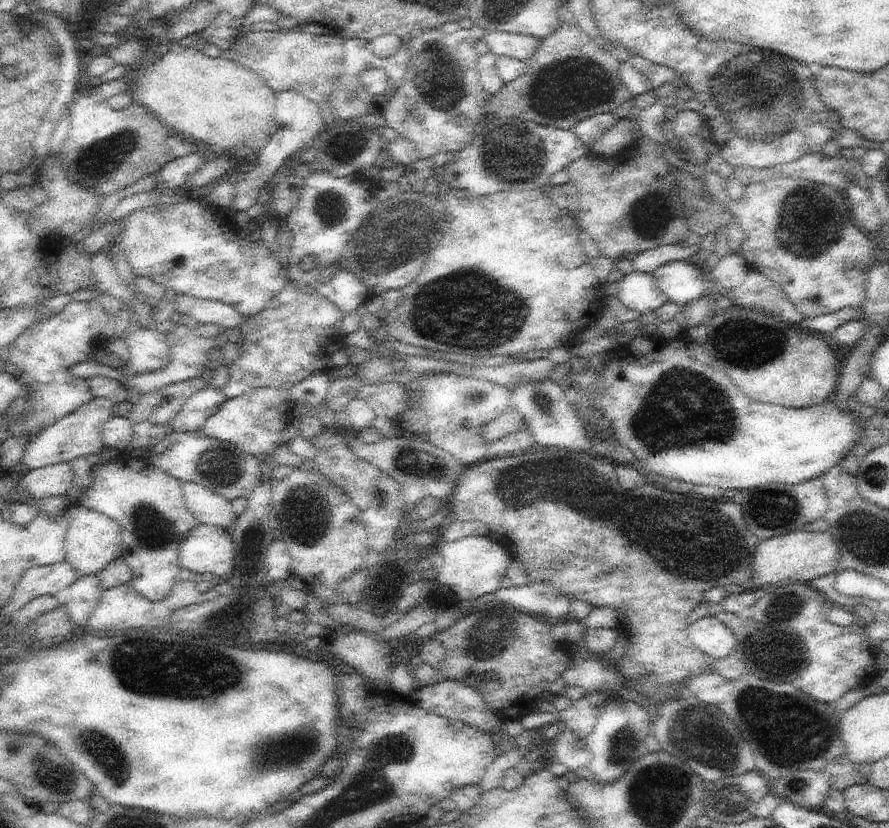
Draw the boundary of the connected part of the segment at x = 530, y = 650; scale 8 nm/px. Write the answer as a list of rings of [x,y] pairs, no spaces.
[[[502,602],[502,606],[494,606],[490,610],[471,611],[466,616],[460,616],[453,626],[444,630],[437,636],[439,642],[446,650],[444,664],[440,668],[420,665],[413,668],[415,678],[423,686],[432,686],[444,680],[458,680],[462,684],[472,686],[480,692],[490,711],[498,715],[504,722],[520,721],[525,715],[531,713],[536,700],[541,698],[544,691],[550,691],[556,679],[574,664],[574,657],[570,656],[567,647],[569,642],[557,642],[552,636],[550,624],[541,622],[527,612],[520,611],[510,602]]]

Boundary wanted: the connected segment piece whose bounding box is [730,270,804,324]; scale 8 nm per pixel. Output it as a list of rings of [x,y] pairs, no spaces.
[[[750,270],[748,277],[730,294],[732,303],[742,307],[764,310],[768,314],[778,314],[792,324],[804,320],[780,288],[780,284],[764,278],[756,270]]]

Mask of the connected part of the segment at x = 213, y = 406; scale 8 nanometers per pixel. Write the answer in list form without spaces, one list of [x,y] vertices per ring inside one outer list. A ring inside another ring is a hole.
[[[210,386],[192,394],[172,422],[173,431],[200,431],[200,428],[208,422],[208,418],[216,414],[227,400],[223,390]]]

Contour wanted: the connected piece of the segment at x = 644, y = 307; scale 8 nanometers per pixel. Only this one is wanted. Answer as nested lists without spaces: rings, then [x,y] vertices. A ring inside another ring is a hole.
[[[634,270],[620,282],[618,300],[630,310],[646,315],[668,302],[668,296],[660,290],[652,274]]]

